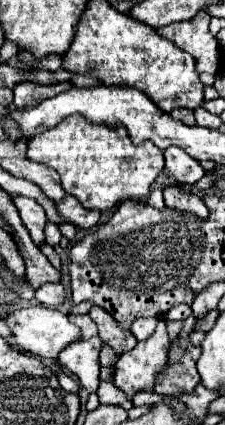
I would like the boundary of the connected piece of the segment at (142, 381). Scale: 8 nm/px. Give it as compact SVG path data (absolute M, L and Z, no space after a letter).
M159 320L155 332L147 340L137 342L131 352L119 356L119 362L113 368L113 384L129 398L133 398L139 390L151 390L155 384L155 374L167 366L167 344L169 336L165 322Z

